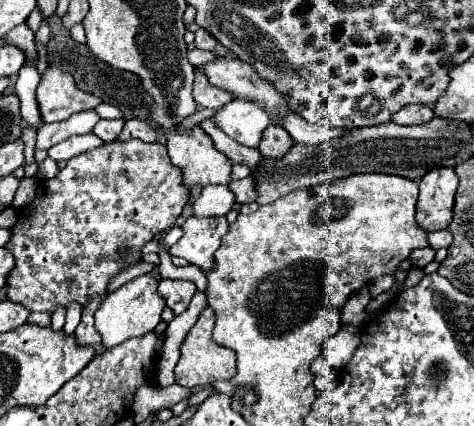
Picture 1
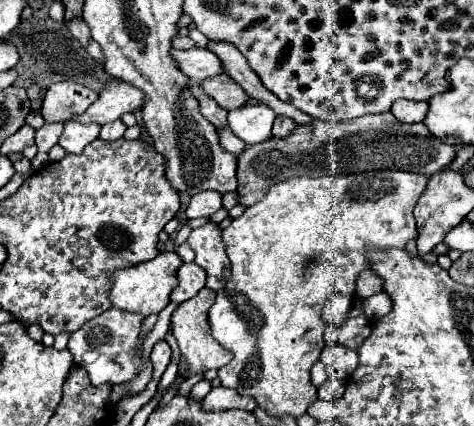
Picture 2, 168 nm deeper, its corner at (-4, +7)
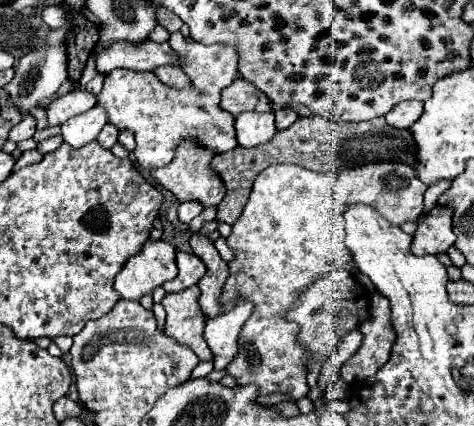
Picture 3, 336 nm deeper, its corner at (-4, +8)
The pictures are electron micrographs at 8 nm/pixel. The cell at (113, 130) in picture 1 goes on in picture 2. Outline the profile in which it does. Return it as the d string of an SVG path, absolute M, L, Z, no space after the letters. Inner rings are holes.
M121 119L111 121L111 123L107 123L107 125L101 127L99 139L103 139L103 141L115 141L115 139L121 139L123 133L125 133L125 129L127 129L127 127L125 127L125 123L123 123Z

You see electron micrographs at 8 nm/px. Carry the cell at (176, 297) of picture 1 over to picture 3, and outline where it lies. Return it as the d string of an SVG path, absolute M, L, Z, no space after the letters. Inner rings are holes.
M177 252L177 268L179 268L177 278L163 284L165 292L169 292L169 294L195 286L205 274L205 264L191 252Z

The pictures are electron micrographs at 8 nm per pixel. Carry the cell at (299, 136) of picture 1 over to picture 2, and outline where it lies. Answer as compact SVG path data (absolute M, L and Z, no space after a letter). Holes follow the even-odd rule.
M209 43L207 45L209 51L213 51L219 59L221 59L221 65L223 65L223 71L233 79L237 81L251 99L257 99L265 105L269 105L277 115L283 115L283 117L291 117L297 125L305 125L311 121L309 115L305 115L303 111L295 109L293 105L289 103L283 103L281 99L277 99L273 93L269 93L263 83L259 81L259 77L249 69L245 57L239 53L237 47L229 45L229 43Z

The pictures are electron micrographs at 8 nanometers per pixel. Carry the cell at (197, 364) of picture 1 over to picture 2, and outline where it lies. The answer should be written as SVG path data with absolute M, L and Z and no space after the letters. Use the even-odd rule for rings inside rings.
M203 287L195 297L183 301L171 315L171 333L177 339L177 345L181 349L181 353L185 355L187 363L189 363L189 371L187 377L193 373L205 373L209 369L221 369L223 365L227 365L233 357L231 351L223 349L213 337L211 337L211 329L207 323L207 311L209 307L215 303L215 293L207 287Z

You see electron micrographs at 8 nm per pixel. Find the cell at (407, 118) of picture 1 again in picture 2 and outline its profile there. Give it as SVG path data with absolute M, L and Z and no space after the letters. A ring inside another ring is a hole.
M399 99L393 103L391 107L391 113L395 115L397 121L403 121L403 123L419 123L425 119L427 115L427 101L409 101L409 99Z

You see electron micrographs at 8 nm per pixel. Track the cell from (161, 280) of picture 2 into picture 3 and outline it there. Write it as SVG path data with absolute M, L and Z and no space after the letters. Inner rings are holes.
M147 240L143 250L137 256L131 256L115 276L115 290L123 300L141 300L175 276L175 248L165 240Z

